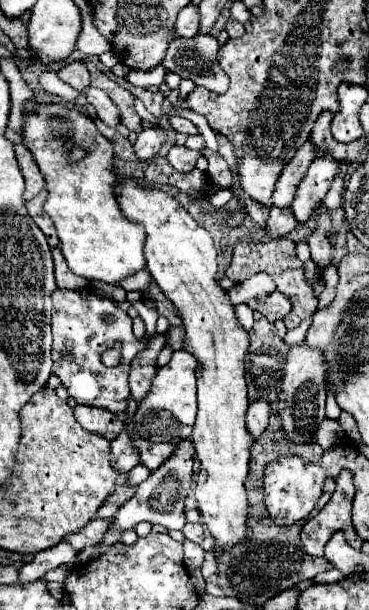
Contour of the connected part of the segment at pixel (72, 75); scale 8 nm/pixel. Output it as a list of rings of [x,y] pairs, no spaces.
[[[70,62],[70,64],[62,66],[56,74],[58,74],[60,80],[64,80],[66,84],[70,84],[70,86],[72,86],[74,90],[78,90],[78,92],[90,84],[90,82],[88,82],[88,78],[90,78],[88,68],[86,68],[82,62]]]

